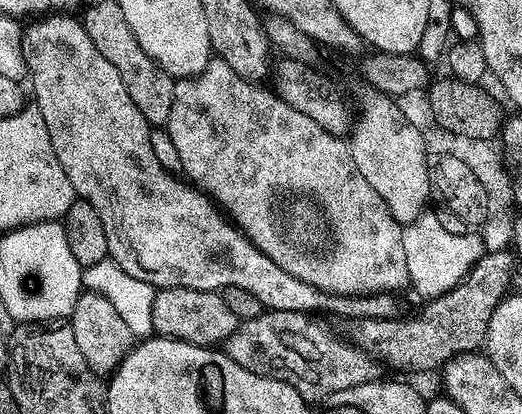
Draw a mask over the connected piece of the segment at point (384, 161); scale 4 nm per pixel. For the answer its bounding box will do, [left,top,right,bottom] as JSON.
[347,94,431,226]

